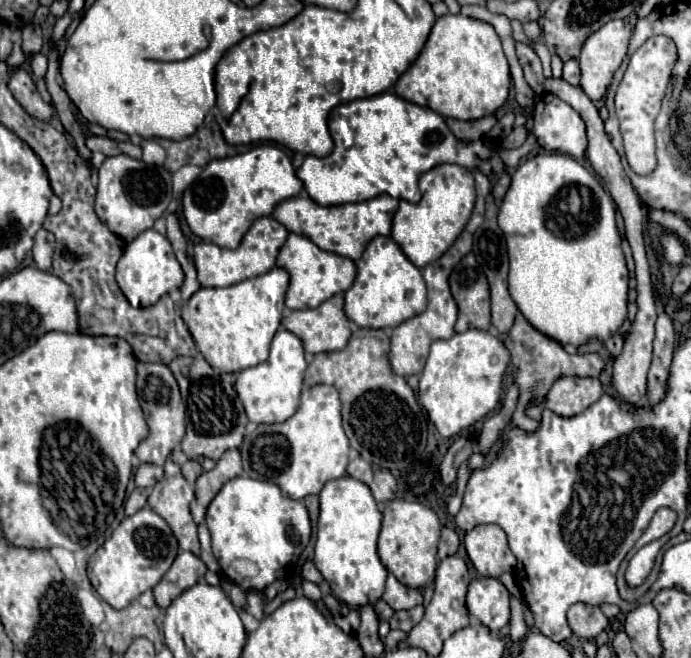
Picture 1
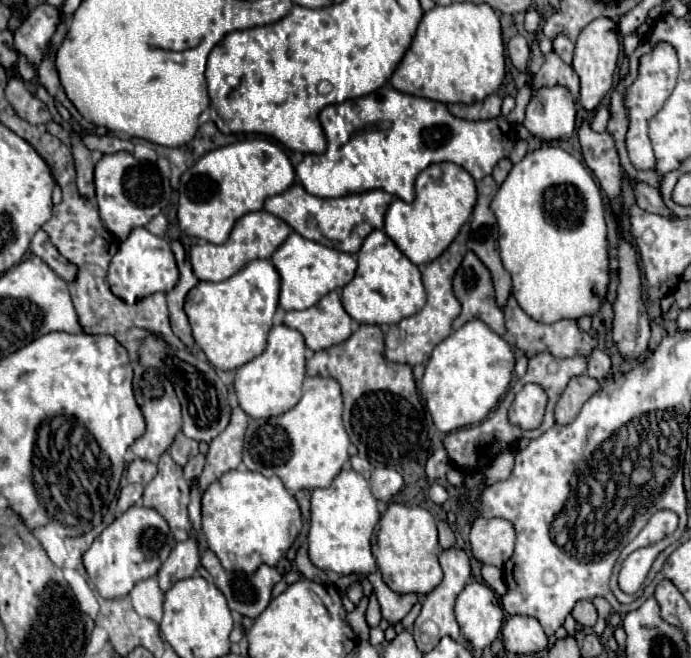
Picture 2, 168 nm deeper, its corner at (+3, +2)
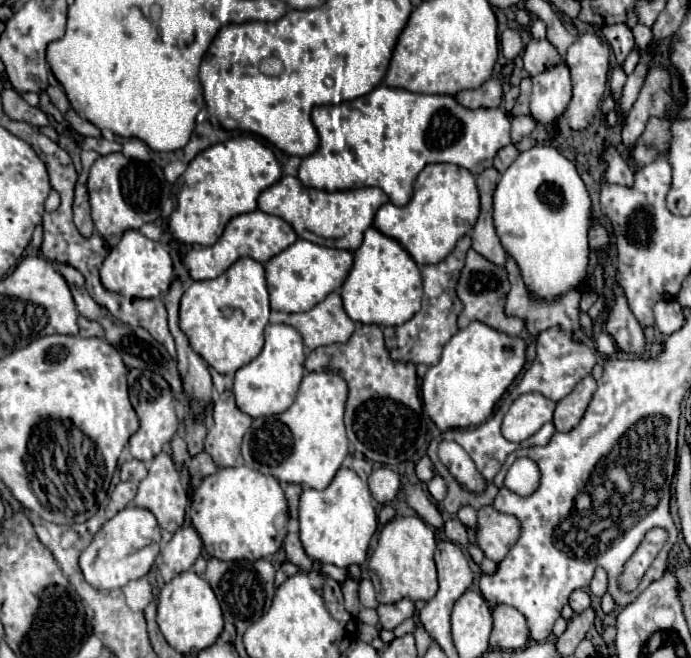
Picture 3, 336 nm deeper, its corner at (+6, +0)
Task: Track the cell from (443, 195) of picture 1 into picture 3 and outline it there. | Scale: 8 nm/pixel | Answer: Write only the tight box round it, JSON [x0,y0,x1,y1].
[374,163,480,265]

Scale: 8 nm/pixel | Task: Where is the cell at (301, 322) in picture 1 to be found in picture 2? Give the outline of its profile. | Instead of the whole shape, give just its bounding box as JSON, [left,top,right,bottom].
[285,291,351,351]

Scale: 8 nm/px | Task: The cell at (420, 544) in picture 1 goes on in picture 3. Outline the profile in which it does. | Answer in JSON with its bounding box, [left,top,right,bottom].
[368,515,438,603]

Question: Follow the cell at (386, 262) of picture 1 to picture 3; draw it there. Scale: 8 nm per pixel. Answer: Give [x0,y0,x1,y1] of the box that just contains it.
[342,227,422,325]

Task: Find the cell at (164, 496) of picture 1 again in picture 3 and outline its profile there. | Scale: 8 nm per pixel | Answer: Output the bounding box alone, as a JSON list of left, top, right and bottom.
[134,451,188,533]

